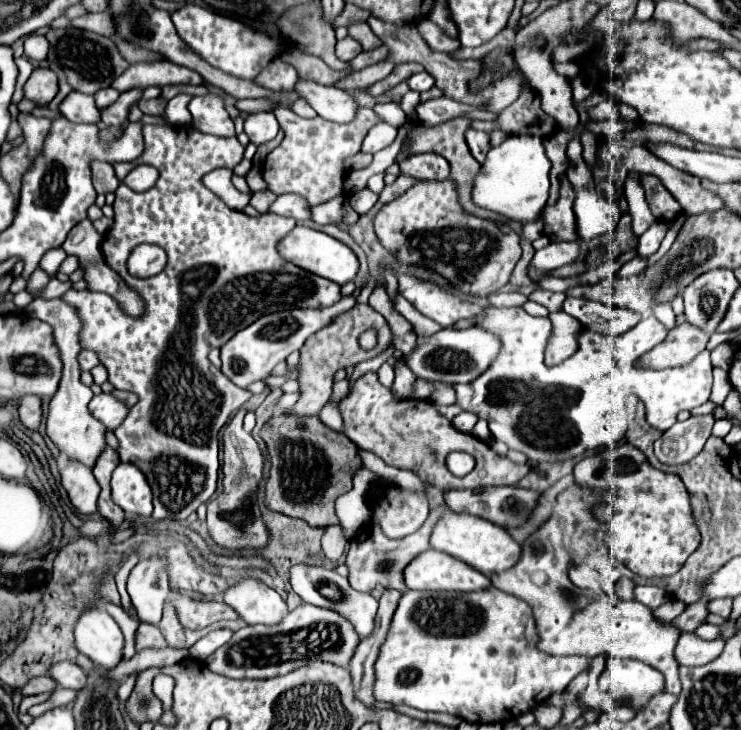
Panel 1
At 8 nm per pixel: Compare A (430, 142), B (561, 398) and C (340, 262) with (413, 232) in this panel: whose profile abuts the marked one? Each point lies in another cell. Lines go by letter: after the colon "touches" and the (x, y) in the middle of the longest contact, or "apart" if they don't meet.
A: touches (459, 203)
B: touches (460, 294)
C: apart

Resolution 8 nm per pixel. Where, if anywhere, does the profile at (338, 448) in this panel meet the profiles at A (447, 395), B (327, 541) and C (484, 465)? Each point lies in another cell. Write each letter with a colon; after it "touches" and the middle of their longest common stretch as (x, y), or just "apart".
A: apart
B: touches (331, 525)
C: touches (351, 440)

